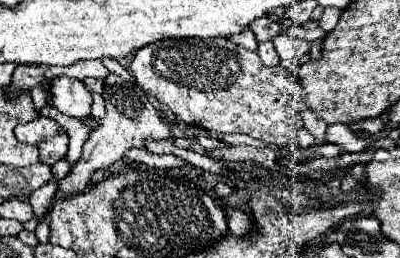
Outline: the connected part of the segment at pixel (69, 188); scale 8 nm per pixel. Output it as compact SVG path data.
M109 75L105 79L105 107L107 107L107 115L99 121L99 127L91 133L91 137L85 141L83 145L83 155L81 159L73 165L73 169L57 183L57 191L63 193L63 197L73 197L73 195L81 195L93 189L93 173L99 171L101 167L107 169L113 163L117 163L123 153L131 147L137 149L145 149L145 141L147 139L169 139L173 137L173 131L169 129L169 125L163 121L163 117L155 111L155 107L149 103L147 95L139 89L139 87L131 87L125 81L121 81L117 75Z

